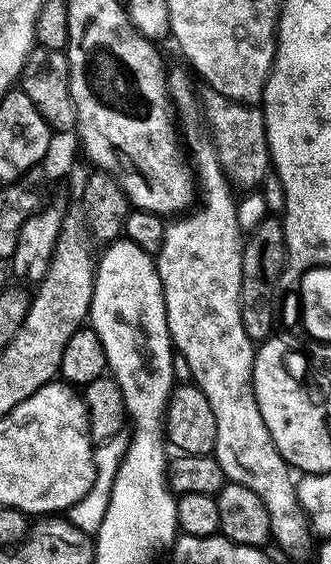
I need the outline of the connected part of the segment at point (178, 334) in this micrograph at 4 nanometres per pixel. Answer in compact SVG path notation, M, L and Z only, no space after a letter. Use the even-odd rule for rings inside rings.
M176 71L172 76L170 74L167 76L166 84L175 110L176 107L180 110L178 123L182 128L182 139L186 144L187 154L188 151L192 154L190 163L194 168L194 179L199 191L198 202L195 206L183 217L173 218L176 220L165 226L162 249L159 255L155 256L156 271L164 286L168 332L172 338L173 348L180 352L182 357L186 357L186 362L190 365L192 383L199 387L202 393L206 393L206 401L210 401L210 409L214 409L214 421L218 424L214 456L218 465L222 467L225 480L238 485L246 485L246 489L254 489L254 493L258 493L258 497L262 497L262 505L266 505L266 509L270 513L270 529L274 543L280 547L300 547L307 541L310 531L306 526L306 516L296 502L296 483L294 478L292 479L293 472L290 470L288 462L278 453L278 449L270 437L270 429L266 429L266 421L262 421L262 413L258 413L258 401L254 397L252 370L254 369L256 347L254 340L249 337L242 325L242 313L240 312L244 244L236 216L238 199L216 156L216 149L212 145L209 132L202 126L202 103L198 95L192 92L187 77L182 72Z

